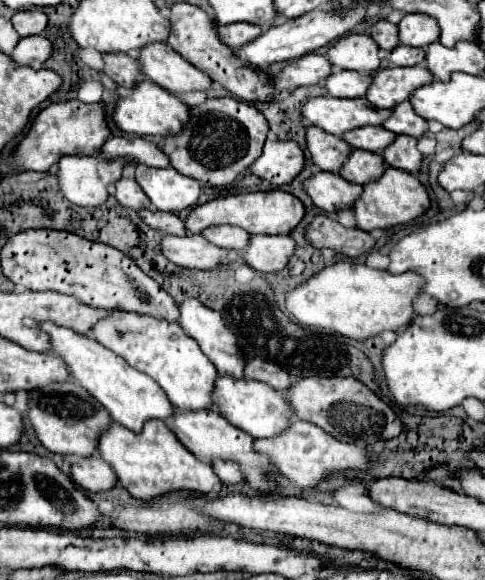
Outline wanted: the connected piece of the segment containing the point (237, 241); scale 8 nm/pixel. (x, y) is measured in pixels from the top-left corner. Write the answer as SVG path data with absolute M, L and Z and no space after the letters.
M210 226L202 232L202 236L218 248L226 250L242 250L248 244L250 234L236 226Z

